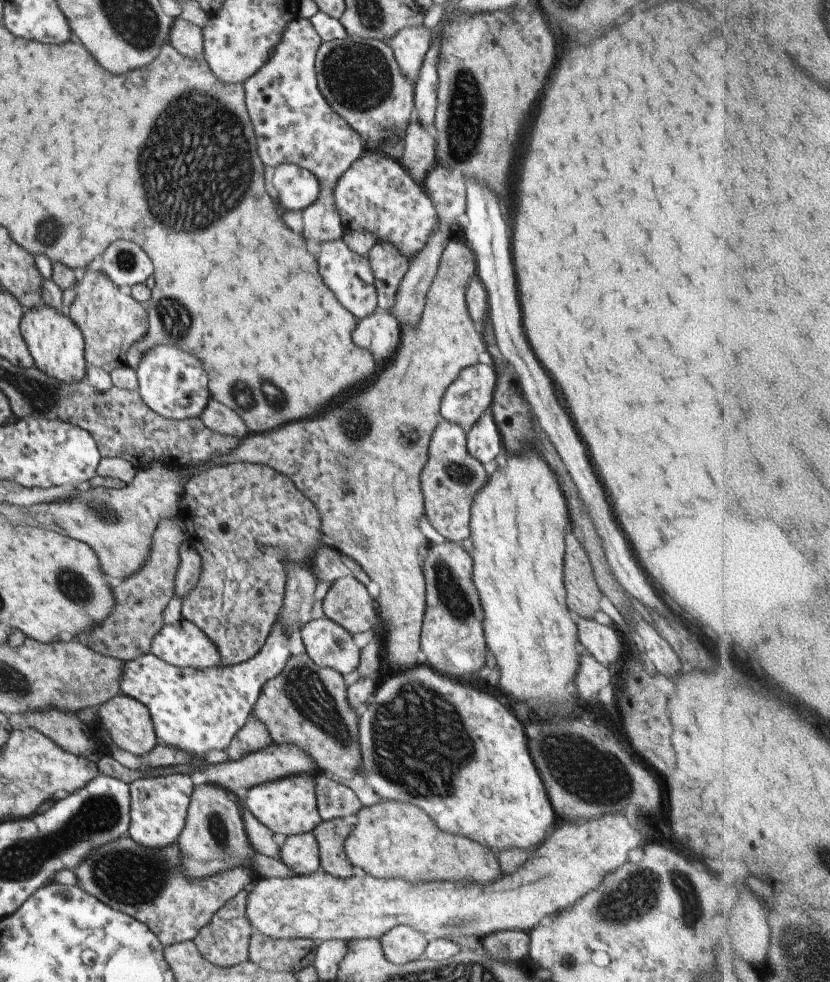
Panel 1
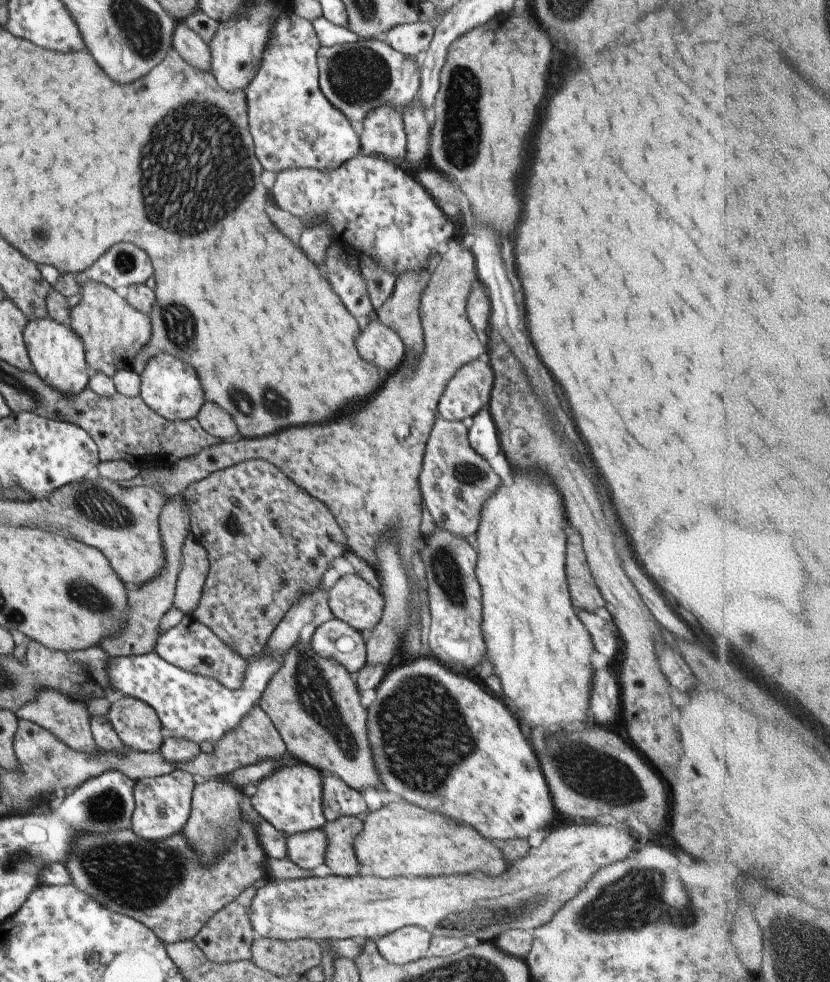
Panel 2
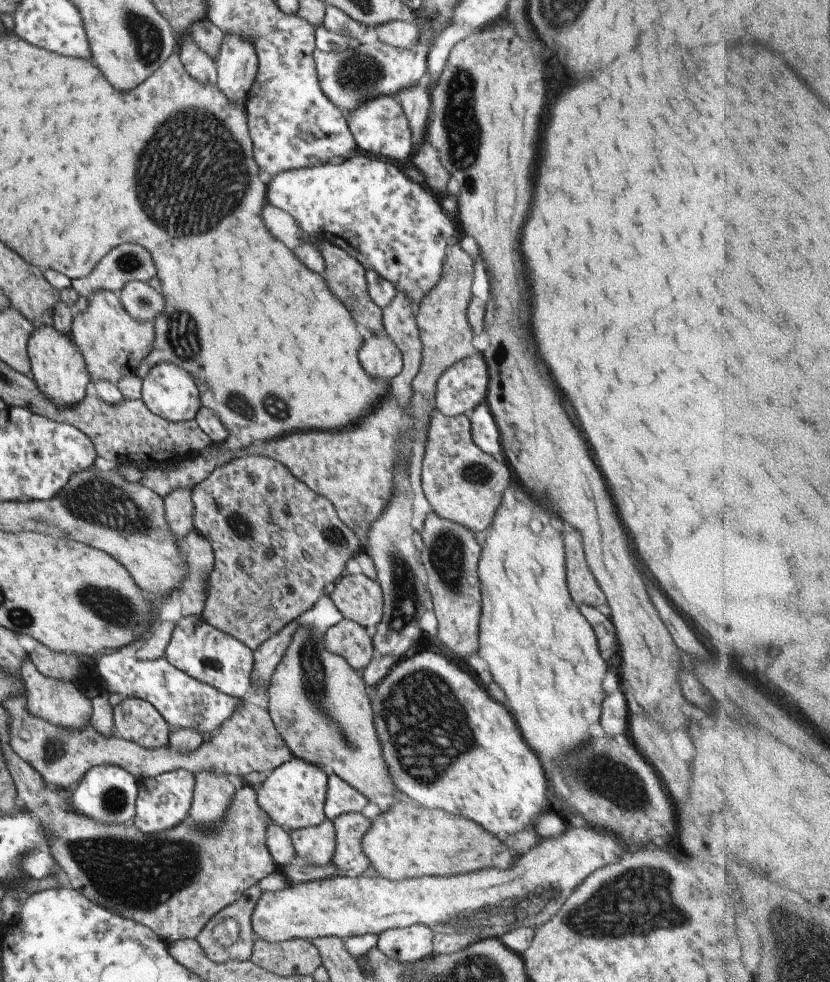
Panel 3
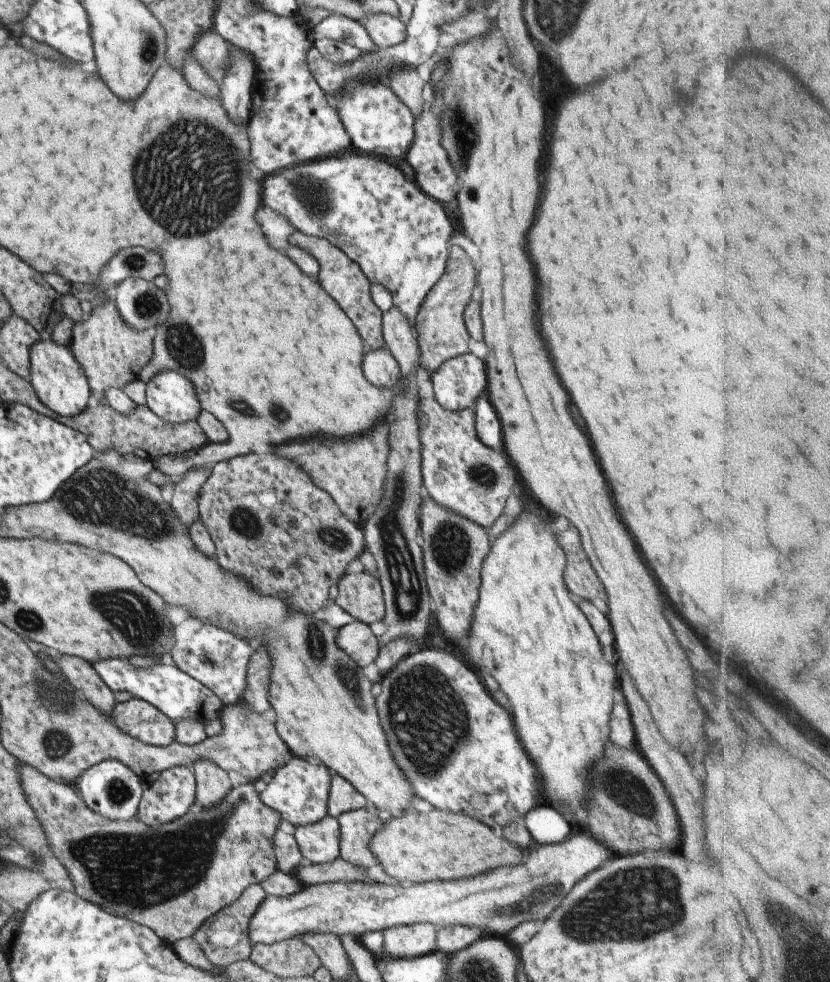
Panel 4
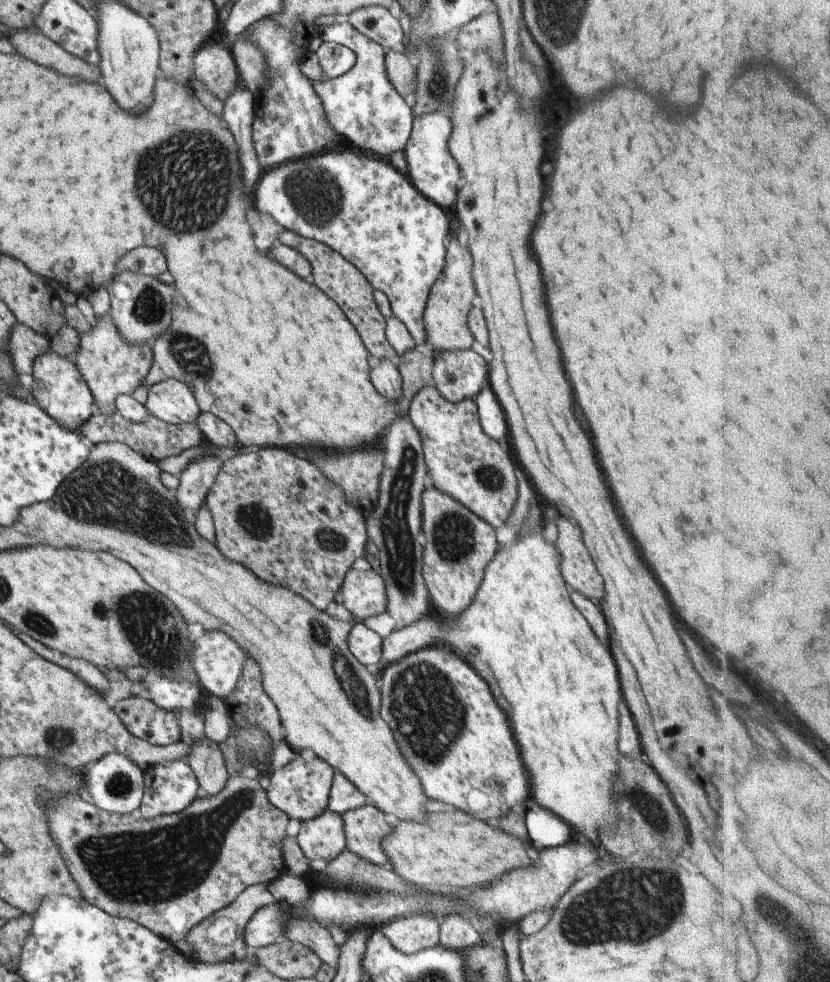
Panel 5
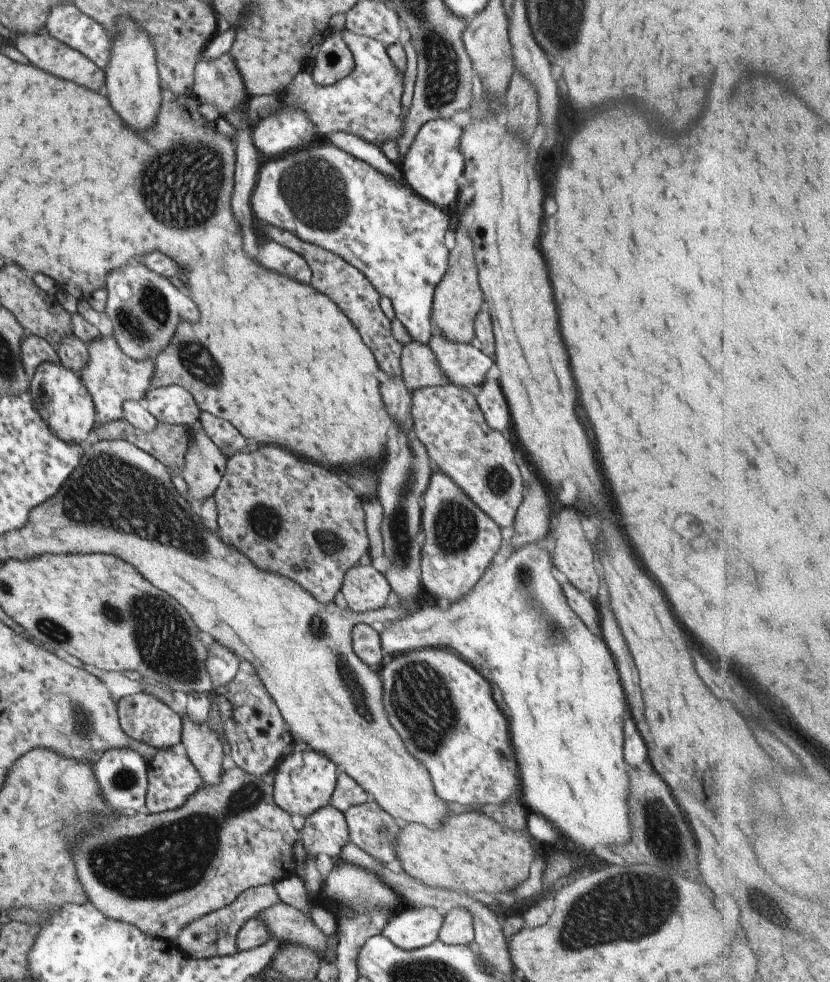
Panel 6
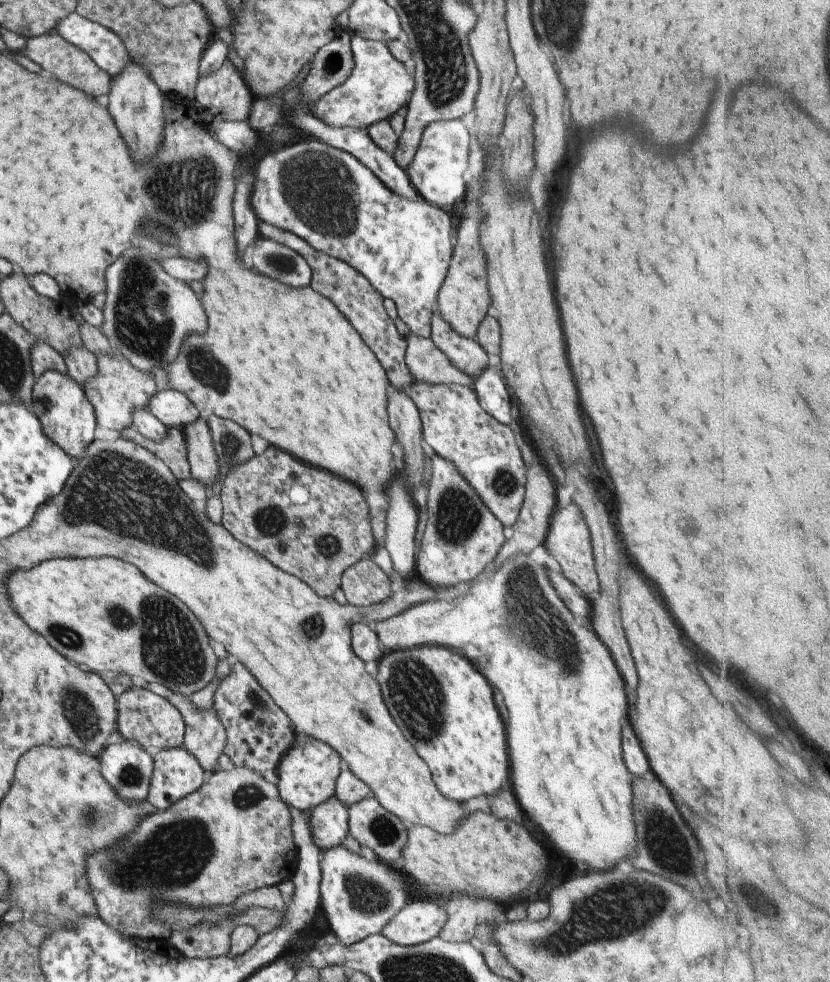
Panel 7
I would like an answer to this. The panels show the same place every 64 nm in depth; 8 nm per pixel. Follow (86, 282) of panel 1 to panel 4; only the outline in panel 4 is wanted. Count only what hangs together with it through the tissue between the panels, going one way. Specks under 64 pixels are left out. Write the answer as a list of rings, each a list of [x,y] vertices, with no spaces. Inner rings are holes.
[[[112,297],[101,304],[93,305],[93,310],[83,322],[77,322],[71,330],[70,352],[81,366],[83,374],[87,379],[89,390],[93,391],[99,398],[105,396],[107,388],[121,390],[125,384],[135,382],[141,368],[151,360],[152,353],[152,331],[137,332],[129,328],[117,308]]]

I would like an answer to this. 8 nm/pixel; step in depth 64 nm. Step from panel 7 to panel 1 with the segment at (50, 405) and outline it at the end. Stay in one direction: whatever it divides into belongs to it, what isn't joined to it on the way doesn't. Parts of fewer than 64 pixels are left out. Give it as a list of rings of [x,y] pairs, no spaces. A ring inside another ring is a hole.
[[[41,303],[35,310],[27,310],[19,322],[21,338],[29,350],[33,366],[59,382],[81,382],[84,380],[87,364],[84,362],[84,342],[81,331],[73,320],[51,306]]]

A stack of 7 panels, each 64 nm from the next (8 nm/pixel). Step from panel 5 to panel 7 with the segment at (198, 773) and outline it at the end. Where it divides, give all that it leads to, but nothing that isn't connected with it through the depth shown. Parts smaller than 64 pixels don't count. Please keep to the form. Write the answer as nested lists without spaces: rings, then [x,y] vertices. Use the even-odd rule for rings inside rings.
[[[173,700],[173,706],[177,708],[184,722],[183,746],[201,766],[202,770],[211,772],[211,768],[217,764],[219,754],[223,753],[226,736],[213,706],[207,710],[199,710],[191,702]]]

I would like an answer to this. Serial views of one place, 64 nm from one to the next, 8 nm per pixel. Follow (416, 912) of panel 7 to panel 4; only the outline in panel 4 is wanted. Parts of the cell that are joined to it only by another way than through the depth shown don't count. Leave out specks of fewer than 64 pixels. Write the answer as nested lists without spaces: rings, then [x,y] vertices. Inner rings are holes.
[[[427,922],[391,926],[381,930],[383,950],[393,958],[415,958],[436,950],[436,928]]]

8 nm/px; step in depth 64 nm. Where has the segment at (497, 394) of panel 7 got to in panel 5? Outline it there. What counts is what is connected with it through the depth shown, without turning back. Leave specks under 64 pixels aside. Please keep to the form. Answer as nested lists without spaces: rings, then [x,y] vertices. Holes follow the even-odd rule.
[[[489,384],[483,386],[479,392],[473,397],[477,414],[479,416],[479,426],[481,430],[495,440],[497,444],[508,446],[509,434],[507,432],[507,422],[505,422],[505,414],[495,398],[495,394],[491,392]]]

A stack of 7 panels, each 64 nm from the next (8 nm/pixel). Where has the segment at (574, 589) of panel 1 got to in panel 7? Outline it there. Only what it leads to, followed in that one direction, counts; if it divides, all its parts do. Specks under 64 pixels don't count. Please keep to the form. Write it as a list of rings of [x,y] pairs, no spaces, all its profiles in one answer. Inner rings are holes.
[[[571,501],[566,506],[554,507],[551,510],[543,544],[549,555],[559,564],[561,574],[571,584],[574,584],[584,597],[590,599],[599,588],[598,575],[594,568],[590,534],[586,522],[579,512],[579,507],[575,503]]]

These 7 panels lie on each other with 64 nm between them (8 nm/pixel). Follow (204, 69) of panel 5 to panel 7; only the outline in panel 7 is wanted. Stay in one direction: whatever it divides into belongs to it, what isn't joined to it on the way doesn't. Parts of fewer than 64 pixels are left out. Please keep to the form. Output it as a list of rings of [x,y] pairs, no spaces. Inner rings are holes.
[[[229,59],[223,60],[219,70],[215,70],[211,74],[205,74],[205,76],[198,76],[195,84],[193,98],[201,108],[207,111],[206,116],[209,117],[209,121],[206,123],[207,126],[218,122],[247,121],[255,96],[244,82],[240,72],[235,69],[235,66]]]

